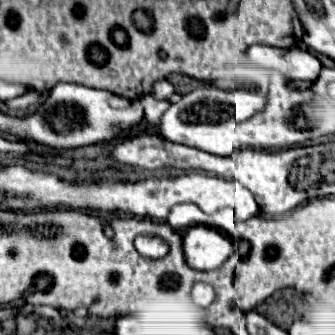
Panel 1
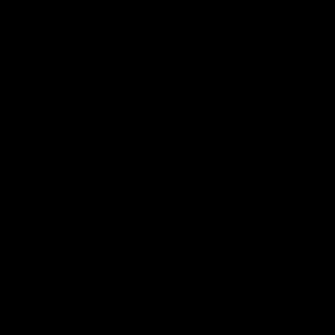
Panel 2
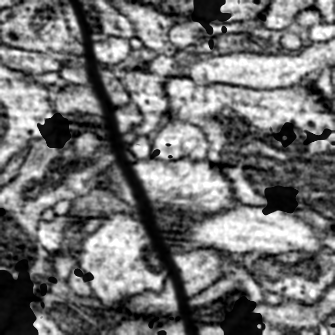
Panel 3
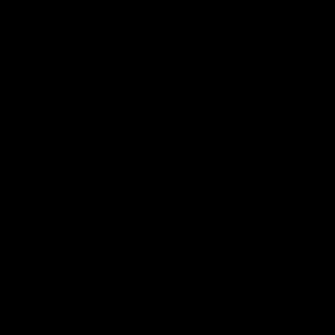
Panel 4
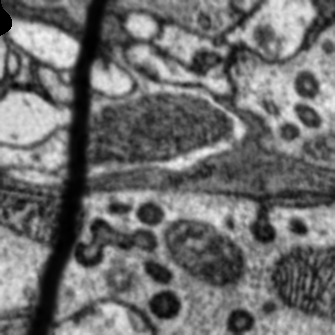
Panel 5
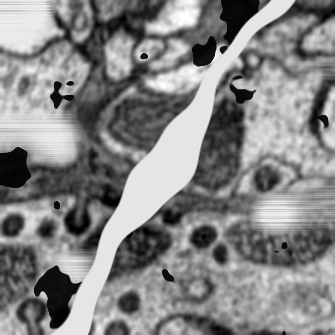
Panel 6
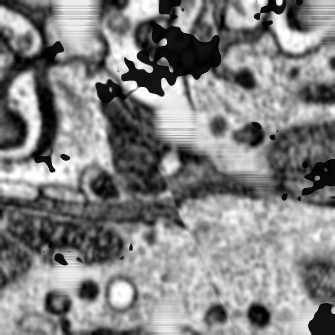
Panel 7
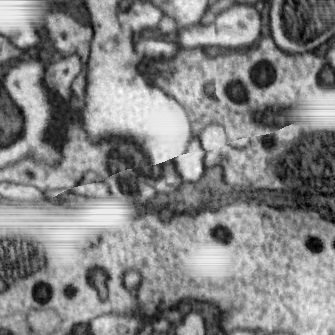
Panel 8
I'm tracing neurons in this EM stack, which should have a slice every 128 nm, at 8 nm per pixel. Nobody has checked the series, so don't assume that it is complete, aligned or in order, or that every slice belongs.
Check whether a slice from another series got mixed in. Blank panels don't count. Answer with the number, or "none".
3

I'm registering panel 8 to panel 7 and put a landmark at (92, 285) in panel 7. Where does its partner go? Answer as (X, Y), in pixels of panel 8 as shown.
(100, 272)

